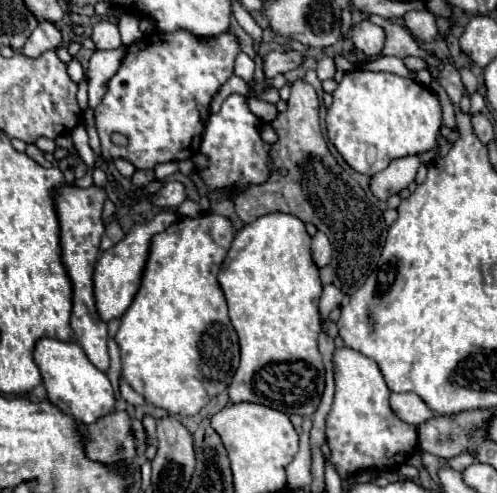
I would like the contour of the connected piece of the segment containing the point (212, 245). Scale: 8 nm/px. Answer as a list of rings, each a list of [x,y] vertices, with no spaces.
[[[214,214],[180,218],[168,230],[152,238],[142,286],[130,308],[124,312],[120,330],[116,334],[122,360],[122,376],[138,394],[146,398],[148,404],[164,408],[172,414],[194,416],[210,402],[210,398],[228,388],[240,362],[240,346],[238,336],[230,324],[226,300],[216,276],[232,240],[232,222]]]

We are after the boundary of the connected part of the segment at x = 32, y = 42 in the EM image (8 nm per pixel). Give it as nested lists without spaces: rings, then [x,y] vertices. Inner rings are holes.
[[[40,22],[38,28],[30,34],[30,38],[26,40],[22,52],[28,58],[38,58],[40,54],[44,54],[46,50],[56,50],[62,42],[60,30],[52,24],[52,22]]]

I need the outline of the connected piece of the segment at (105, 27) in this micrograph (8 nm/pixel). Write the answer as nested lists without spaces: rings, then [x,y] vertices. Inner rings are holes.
[[[100,20],[100,22],[94,26],[92,42],[94,42],[96,50],[114,50],[114,48],[120,48],[122,42],[120,42],[118,26],[116,26],[114,22]]]

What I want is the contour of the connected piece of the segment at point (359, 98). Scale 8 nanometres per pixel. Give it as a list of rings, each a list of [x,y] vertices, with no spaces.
[[[352,70],[344,74],[332,96],[334,102],[326,114],[328,138],[342,158],[364,176],[378,174],[396,158],[428,152],[438,144],[440,102],[428,86],[416,80],[390,72]]]

